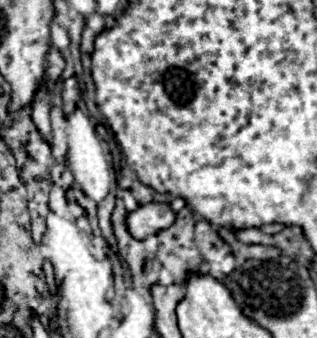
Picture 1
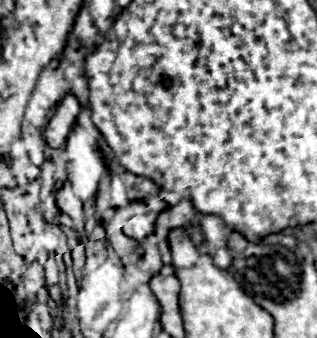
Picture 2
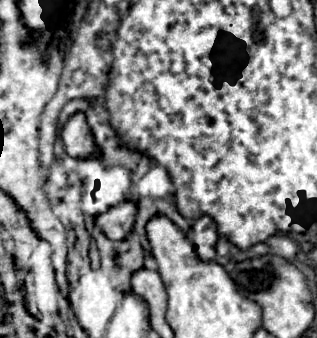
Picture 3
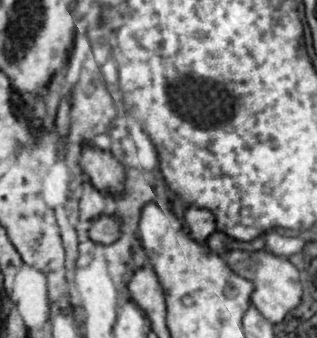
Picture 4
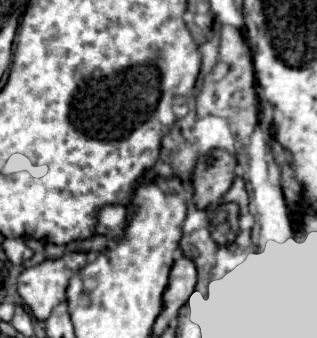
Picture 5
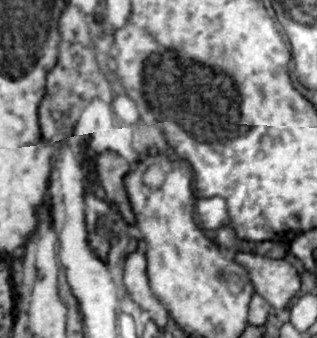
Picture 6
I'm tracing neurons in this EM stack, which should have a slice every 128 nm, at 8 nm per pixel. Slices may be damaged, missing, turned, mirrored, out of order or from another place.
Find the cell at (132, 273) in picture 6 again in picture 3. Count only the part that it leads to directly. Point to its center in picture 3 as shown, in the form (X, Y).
(147, 283)

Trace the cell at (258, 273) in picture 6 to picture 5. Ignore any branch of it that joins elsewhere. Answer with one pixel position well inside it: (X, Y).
(41, 287)

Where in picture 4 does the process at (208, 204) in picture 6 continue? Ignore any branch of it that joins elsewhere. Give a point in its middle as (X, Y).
(201, 224)

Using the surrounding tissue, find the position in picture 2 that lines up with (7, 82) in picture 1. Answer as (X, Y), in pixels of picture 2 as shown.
(0, 85)

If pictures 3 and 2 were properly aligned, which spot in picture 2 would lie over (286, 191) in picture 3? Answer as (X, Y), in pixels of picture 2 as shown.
(294, 188)

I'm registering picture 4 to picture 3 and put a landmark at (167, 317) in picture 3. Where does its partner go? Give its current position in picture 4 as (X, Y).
(171, 324)

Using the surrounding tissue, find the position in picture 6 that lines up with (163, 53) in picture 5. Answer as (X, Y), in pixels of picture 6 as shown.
(144, 53)

